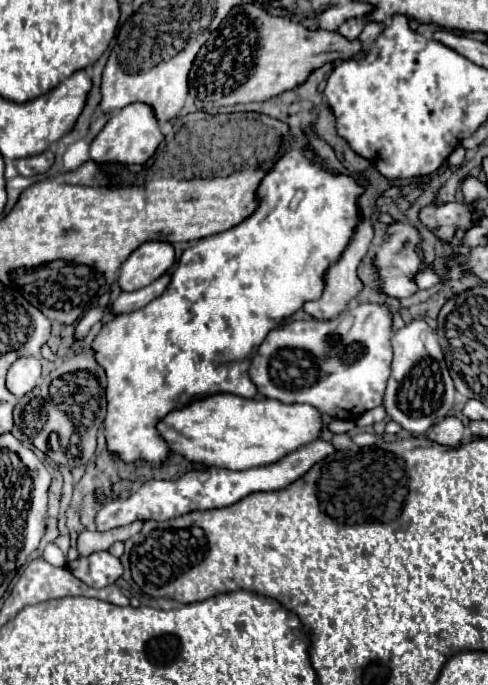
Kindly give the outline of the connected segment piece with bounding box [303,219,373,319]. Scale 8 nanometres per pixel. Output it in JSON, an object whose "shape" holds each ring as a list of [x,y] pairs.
{"shape":[[[361,219],[361,223],[357,225],[357,231],[355,231],[351,243],[347,245],[347,249],[343,251],[343,255],[339,257],[337,263],[333,263],[333,265],[329,267],[327,279],[325,279],[327,283],[325,283],[323,295],[321,295],[319,299],[309,301],[309,303],[303,305],[303,309],[305,309],[307,315],[311,315],[311,317],[315,317],[315,319],[331,319],[331,317],[343,313],[343,311],[347,309],[349,301],[355,299],[355,297],[359,295],[359,291],[363,289],[363,283],[361,283],[361,279],[357,277],[357,267],[359,267],[361,259],[363,259],[365,253],[367,253],[369,245],[371,245],[371,239],[373,239],[373,227],[371,227],[371,221],[369,221],[369,219]]]}

